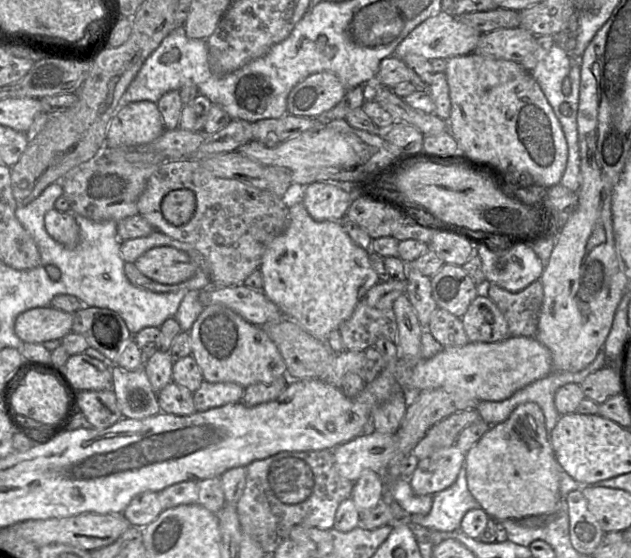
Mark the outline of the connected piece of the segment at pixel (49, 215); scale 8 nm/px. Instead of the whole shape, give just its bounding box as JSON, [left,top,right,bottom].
[44,208,80,247]

